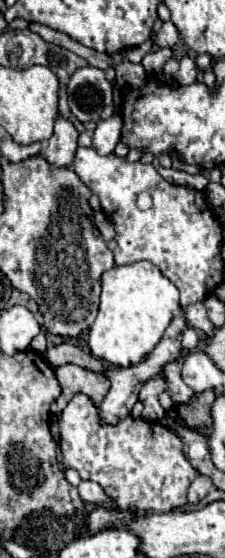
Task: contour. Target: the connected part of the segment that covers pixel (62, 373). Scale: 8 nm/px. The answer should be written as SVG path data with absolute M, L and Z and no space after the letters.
M66 364L56 368L56 378L62 386L62 394L52 402L52 414L60 416L64 406L72 400L76 394L84 394L92 400L92 404L98 406L108 393L111 383L104 375L94 374L86 368Z

